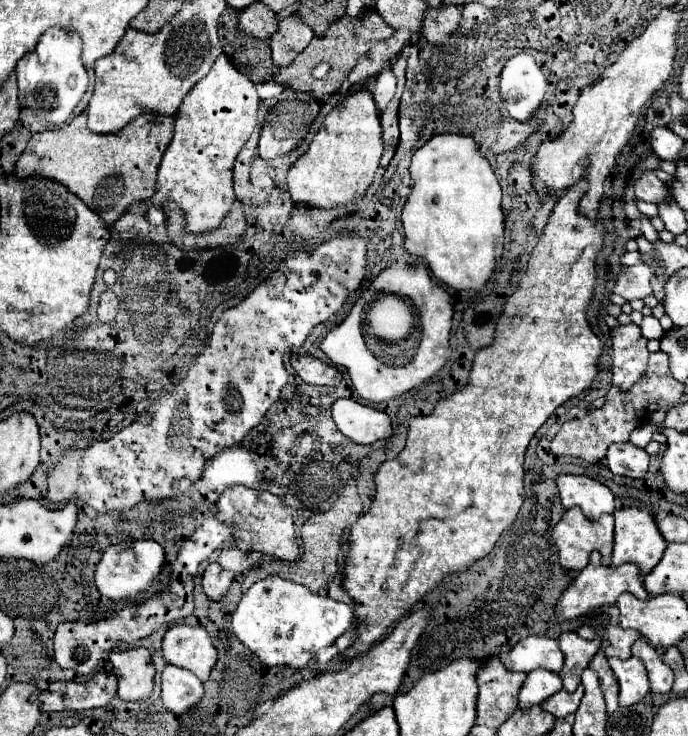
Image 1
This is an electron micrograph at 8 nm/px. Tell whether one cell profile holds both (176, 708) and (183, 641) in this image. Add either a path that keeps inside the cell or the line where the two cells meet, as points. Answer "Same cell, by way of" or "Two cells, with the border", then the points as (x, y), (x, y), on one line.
Two cells, with the border (167, 664), (175, 665), (176, 667), (191, 671), (204, 684)

